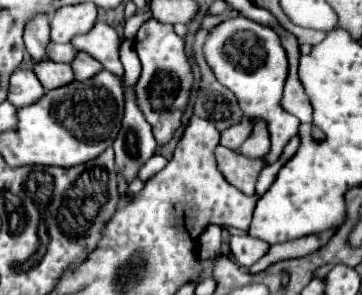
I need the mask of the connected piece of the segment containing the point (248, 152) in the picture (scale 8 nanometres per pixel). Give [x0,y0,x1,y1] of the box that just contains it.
[241,122,269,156]

